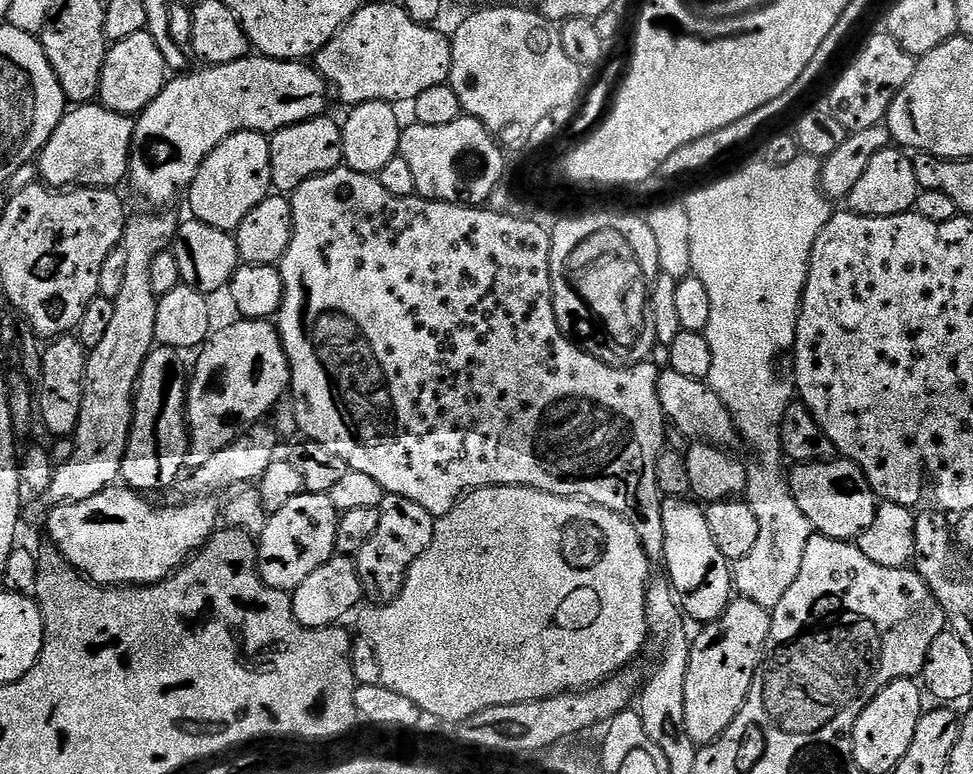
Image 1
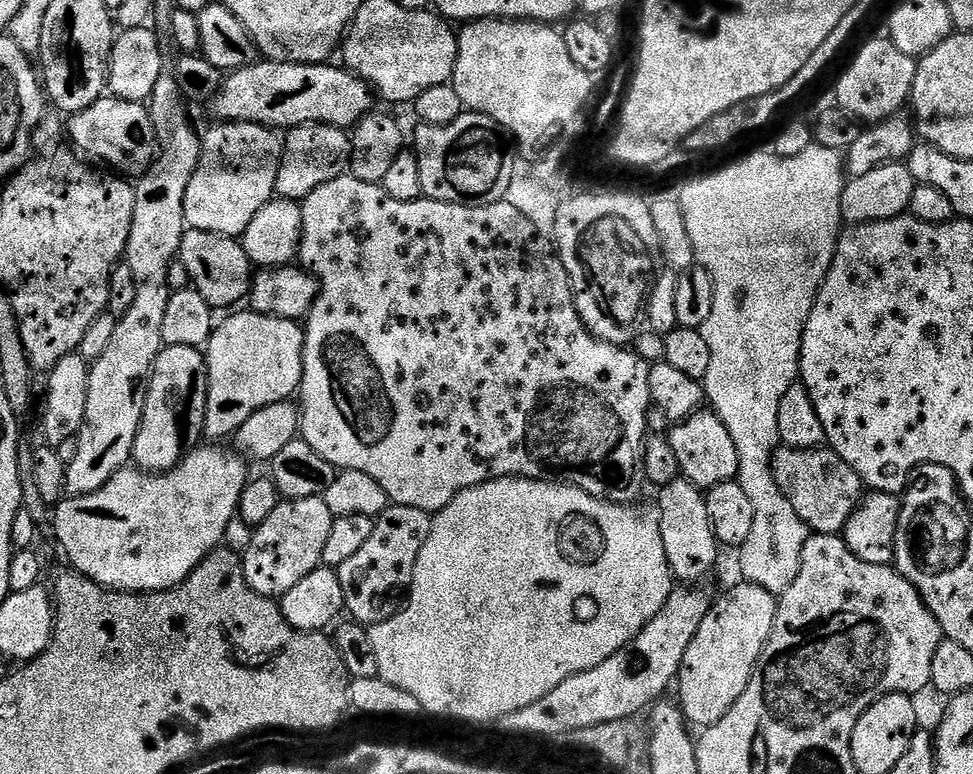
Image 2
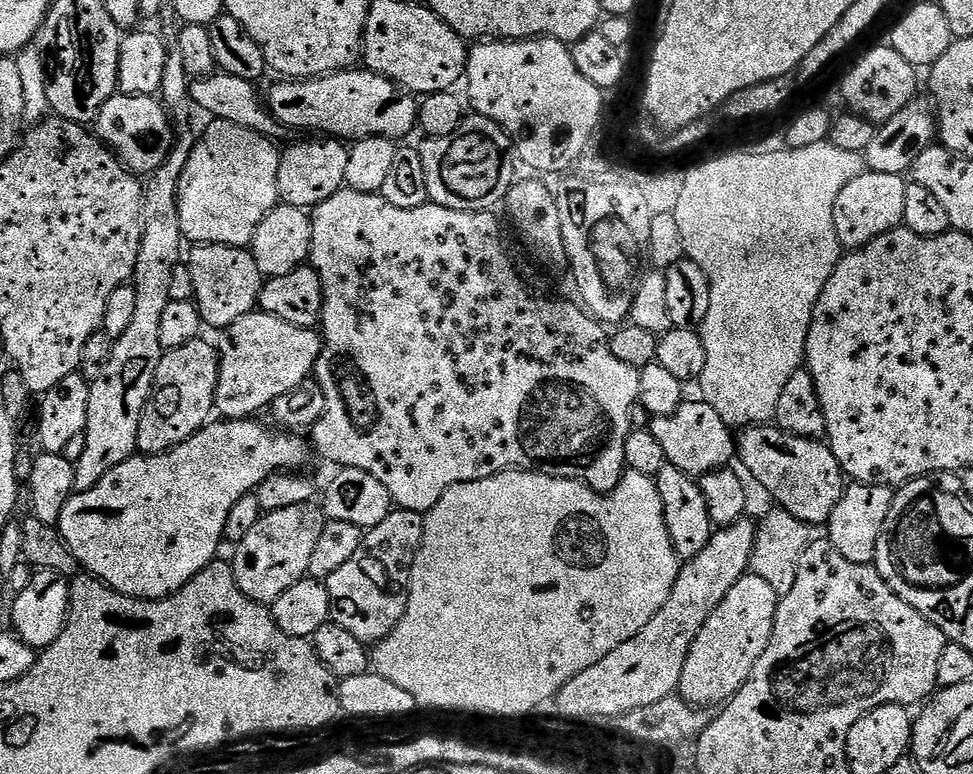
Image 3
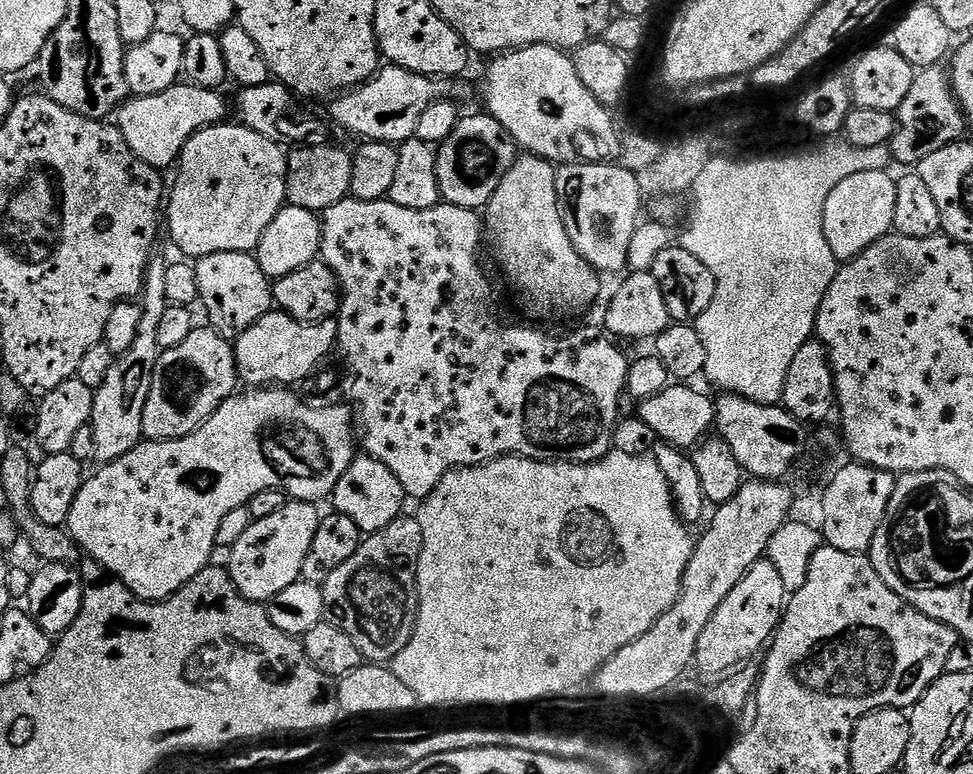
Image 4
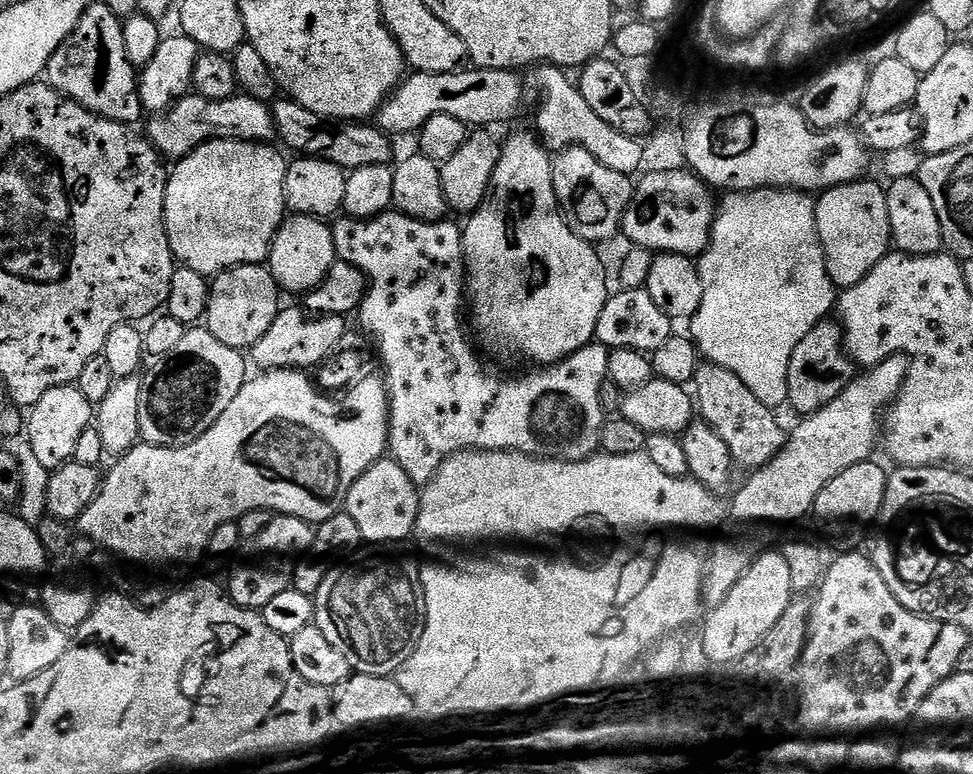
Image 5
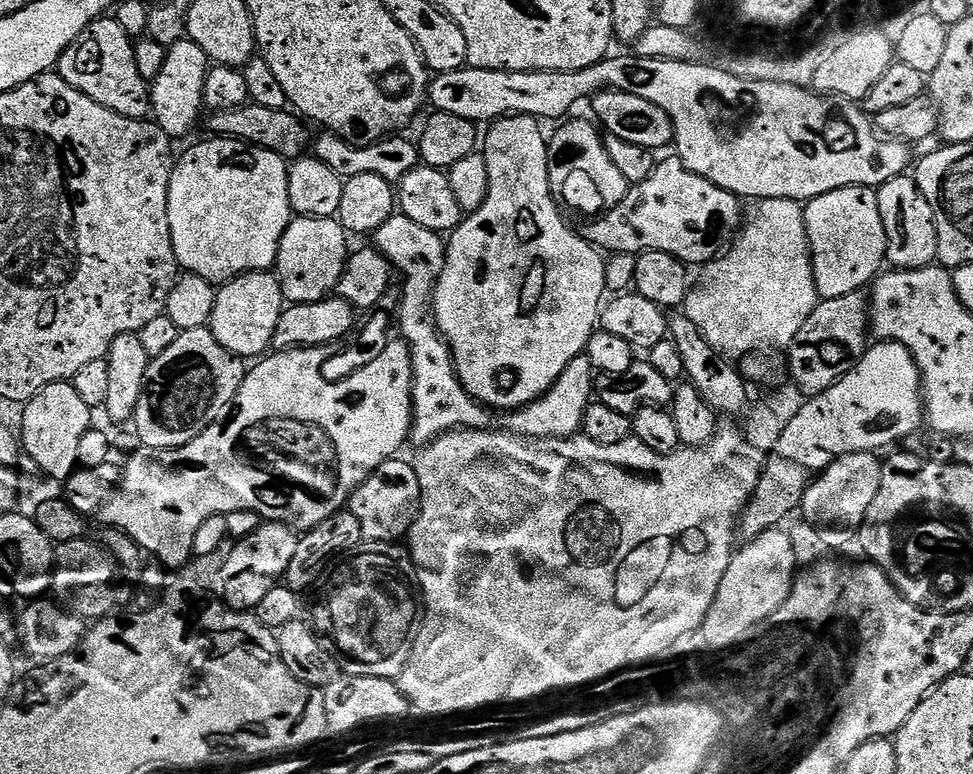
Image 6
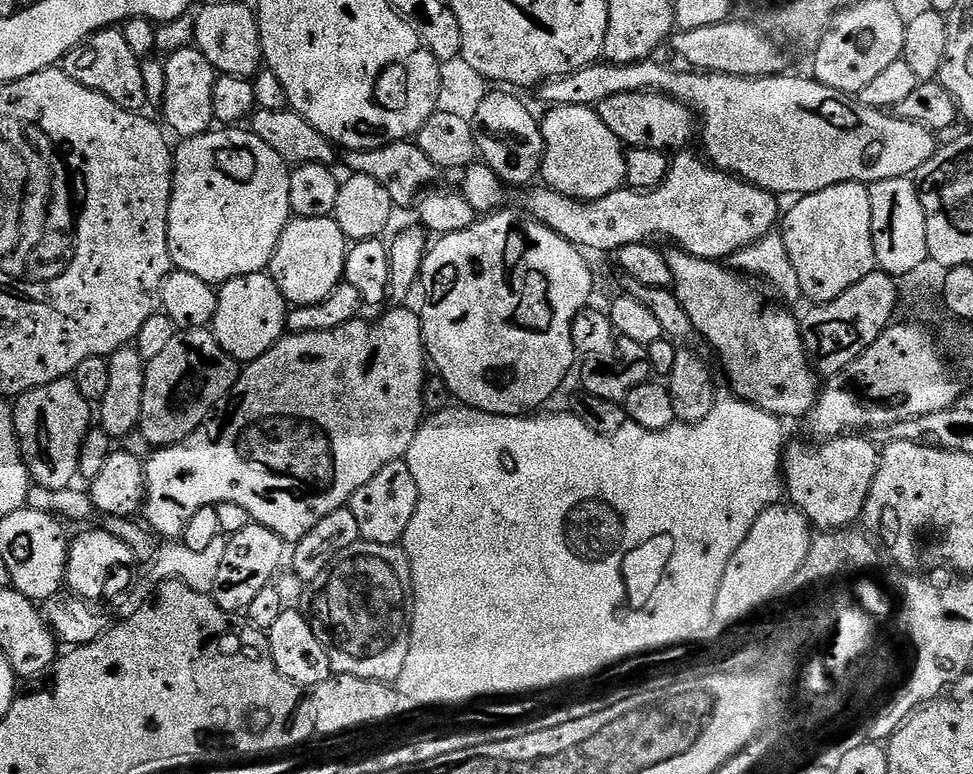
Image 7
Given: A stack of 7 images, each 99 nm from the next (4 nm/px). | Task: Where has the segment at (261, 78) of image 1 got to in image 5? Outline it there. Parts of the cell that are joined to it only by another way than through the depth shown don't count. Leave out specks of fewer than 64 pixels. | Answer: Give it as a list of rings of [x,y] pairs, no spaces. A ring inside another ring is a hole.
[[[464,66],[442,74],[413,71],[389,93],[374,120],[384,132],[396,138],[403,132],[419,133],[421,126],[438,114],[450,114],[450,118],[458,118],[458,122],[469,126],[500,124],[510,119],[524,104],[524,80],[520,76],[523,75],[519,71],[510,68],[475,66]]]

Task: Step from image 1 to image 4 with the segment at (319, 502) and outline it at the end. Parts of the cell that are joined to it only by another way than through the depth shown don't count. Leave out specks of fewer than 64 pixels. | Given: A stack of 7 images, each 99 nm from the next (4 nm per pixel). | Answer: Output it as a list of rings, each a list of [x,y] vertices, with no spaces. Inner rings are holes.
[[[289,499],[282,510],[274,510],[274,514],[266,514],[266,518],[253,520],[250,530],[234,542],[228,572],[232,575],[234,586],[247,600],[267,602],[286,586],[296,583],[302,574],[302,562],[306,562],[306,554],[310,554],[310,542],[314,542],[314,534],[318,534],[318,526],[322,519],[317,505],[303,500]]]

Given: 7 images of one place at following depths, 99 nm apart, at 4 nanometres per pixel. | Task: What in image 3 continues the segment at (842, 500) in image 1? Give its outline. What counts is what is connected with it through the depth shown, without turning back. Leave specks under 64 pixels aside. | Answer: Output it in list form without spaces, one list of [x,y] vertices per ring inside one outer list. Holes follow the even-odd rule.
[[[757,422],[741,432],[744,433],[738,436],[738,460],[744,463],[743,471],[752,475],[777,500],[776,504],[794,518],[809,526],[827,525],[846,487],[844,469],[827,443],[783,432],[772,422]]]

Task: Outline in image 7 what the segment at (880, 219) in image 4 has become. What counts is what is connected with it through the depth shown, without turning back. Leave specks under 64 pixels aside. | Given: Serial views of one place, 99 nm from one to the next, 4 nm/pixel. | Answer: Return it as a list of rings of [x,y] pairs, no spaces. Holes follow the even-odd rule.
[[[839,184],[826,190],[811,192],[795,201],[792,209],[782,216],[782,235],[788,244],[788,253],[794,262],[794,270],[798,270],[801,297],[813,305],[825,304],[842,290],[850,290],[854,282],[862,282],[866,274],[877,271],[876,255],[874,254],[874,238],[872,237],[872,219],[870,218],[870,194],[867,184]]]

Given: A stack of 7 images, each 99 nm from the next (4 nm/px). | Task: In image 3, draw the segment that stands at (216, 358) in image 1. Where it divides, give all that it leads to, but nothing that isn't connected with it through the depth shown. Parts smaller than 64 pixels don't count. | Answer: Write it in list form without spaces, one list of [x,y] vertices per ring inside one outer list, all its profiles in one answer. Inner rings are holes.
[[[259,310],[238,318],[226,330],[228,345],[220,352],[215,411],[225,420],[246,420],[267,409],[282,394],[313,375],[322,336],[316,328],[294,326]]]

